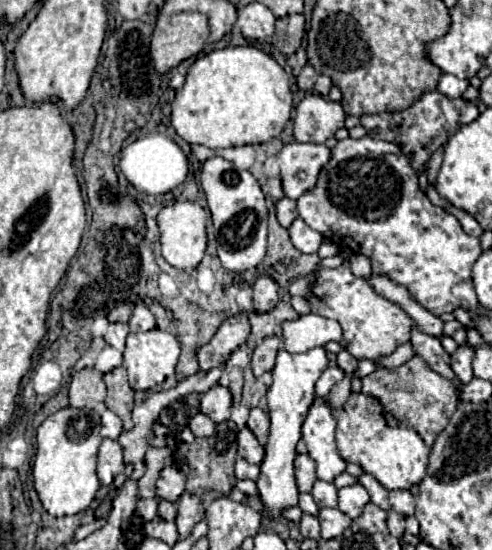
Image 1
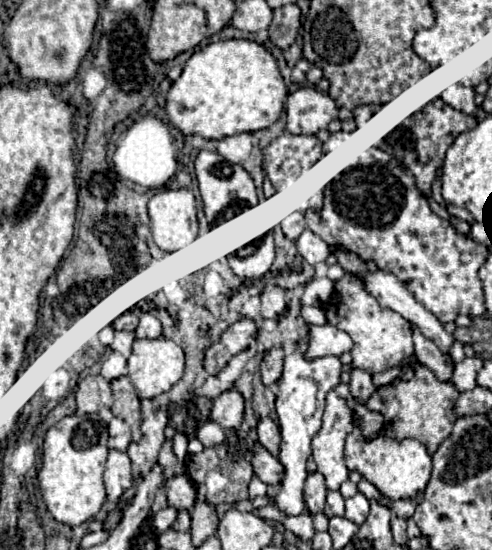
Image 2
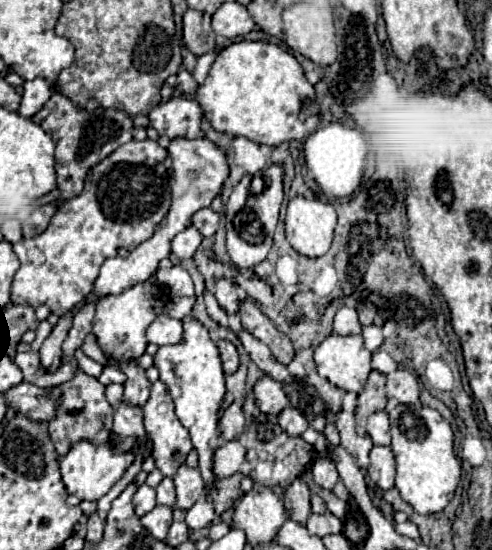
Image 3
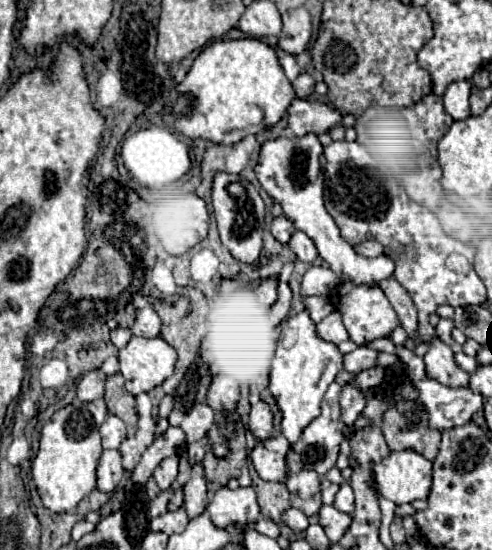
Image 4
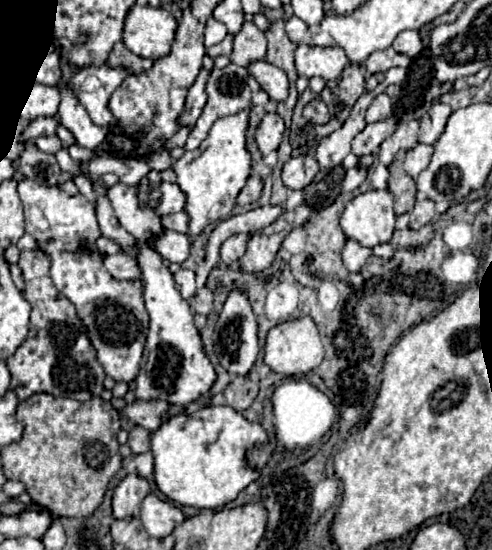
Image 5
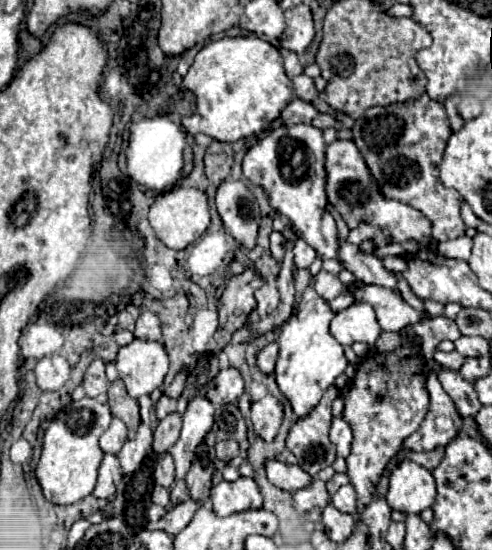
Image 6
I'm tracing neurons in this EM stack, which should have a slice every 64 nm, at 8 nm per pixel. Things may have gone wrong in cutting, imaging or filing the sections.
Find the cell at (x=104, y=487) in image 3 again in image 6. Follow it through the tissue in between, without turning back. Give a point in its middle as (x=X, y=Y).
(x=411, y=489)

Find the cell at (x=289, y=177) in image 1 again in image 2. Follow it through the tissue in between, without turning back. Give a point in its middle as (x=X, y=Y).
(x=291, y=159)

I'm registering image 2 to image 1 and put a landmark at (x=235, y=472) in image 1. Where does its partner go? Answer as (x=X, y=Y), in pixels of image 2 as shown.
(x=247, y=487)

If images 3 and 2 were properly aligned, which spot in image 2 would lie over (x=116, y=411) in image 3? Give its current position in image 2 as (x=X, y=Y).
(x=382, y=419)

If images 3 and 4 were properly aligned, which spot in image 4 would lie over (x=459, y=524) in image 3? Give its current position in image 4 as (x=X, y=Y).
(x=32, y=524)

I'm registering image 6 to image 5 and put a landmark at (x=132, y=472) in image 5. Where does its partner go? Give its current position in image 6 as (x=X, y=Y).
(x=300, y=54)

